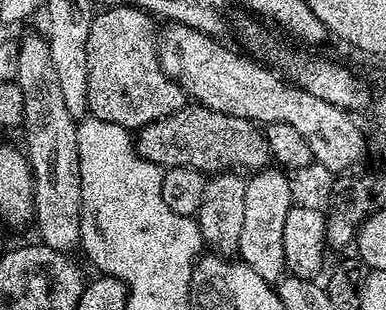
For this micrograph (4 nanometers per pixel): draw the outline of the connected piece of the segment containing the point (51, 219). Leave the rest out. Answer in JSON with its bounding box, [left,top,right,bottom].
[16,36,81,254]

